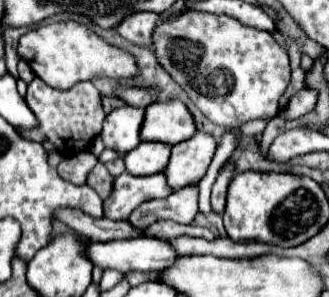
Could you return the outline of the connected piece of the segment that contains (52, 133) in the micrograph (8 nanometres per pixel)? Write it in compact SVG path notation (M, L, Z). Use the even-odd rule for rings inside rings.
M35 77L27 87L25 101L39 119L39 127L31 131L21 131L21 135L39 143L51 141L63 155L75 155L79 151L85 151L91 139L101 131L105 119L105 113L101 109L101 95L89 81L77 83L69 91L59 91L45 85L45 81L41 81L39 77Z

